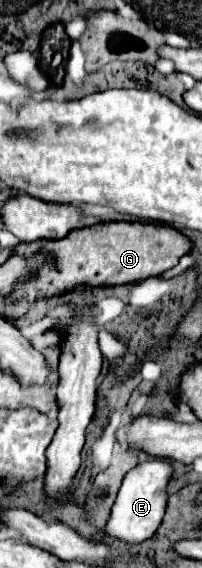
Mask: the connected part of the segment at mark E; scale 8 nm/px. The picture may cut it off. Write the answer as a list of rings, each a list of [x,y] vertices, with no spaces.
[[[151,457],[145,463],[139,463],[135,469],[131,469],[123,479],[123,485],[111,509],[109,521],[105,525],[105,535],[115,537],[127,545],[139,545],[145,539],[153,537],[165,513],[169,479],[171,479],[171,467],[157,457]]]

